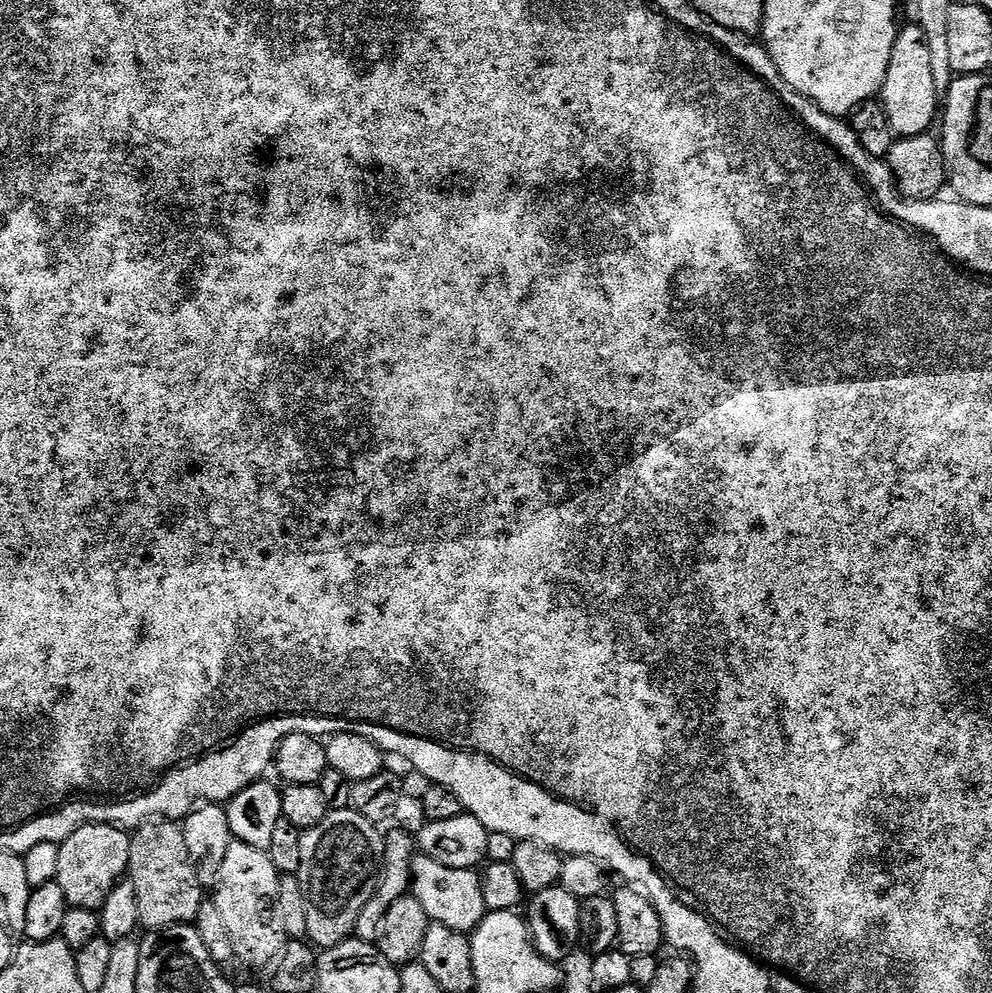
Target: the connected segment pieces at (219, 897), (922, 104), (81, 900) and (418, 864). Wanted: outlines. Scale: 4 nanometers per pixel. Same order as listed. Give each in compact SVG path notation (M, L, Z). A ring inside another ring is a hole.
M233 839L230 850L226 850L226 858L222 858L222 866L216 875L214 899L222 913L226 930L230 930L234 946L242 950L243 955L245 952L248 956L276 958L289 942L276 897L281 875L265 849L243 844L238 839Z
M915 22L901 27L894 38L894 50L890 50L890 66L886 70L884 85L878 93L879 103L882 105L888 126L892 130L893 137L923 136L929 131L932 119L938 116L938 93L934 86L934 74L930 67L930 42L926 42L924 29Z
M87 824L60 845L58 854L58 886L66 893L69 905L73 908L103 908L106 898L110 898L110 890L125 879L130 862L129 833L122 828L109 824Z
M417 855L412 862L412 887L411 895L416 896L428 914L429 921L445 924L454 930L465 934L471 934L484 921L488 912L486 898L482 894L484 885L481 873L471 868L451 868L442 862L438 862L433 856Z

